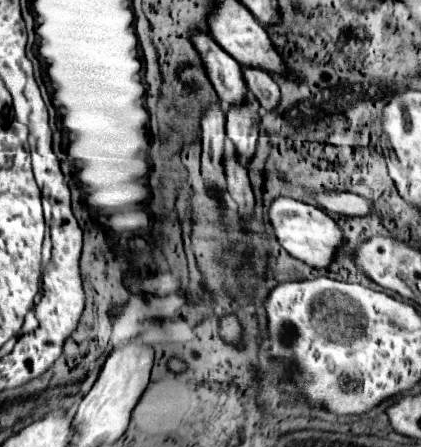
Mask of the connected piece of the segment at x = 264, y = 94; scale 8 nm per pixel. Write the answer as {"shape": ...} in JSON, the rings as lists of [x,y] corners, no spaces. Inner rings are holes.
{"shape":[[[244,66],[242,68],[242,76],[246,78],[248,90],[256,96],[256,100],[260,102],[262,108],[272,110],[278,104],[280,90],[278,90],[278,84],[270,78],[268,72],[252,68],[252,66]]]}

